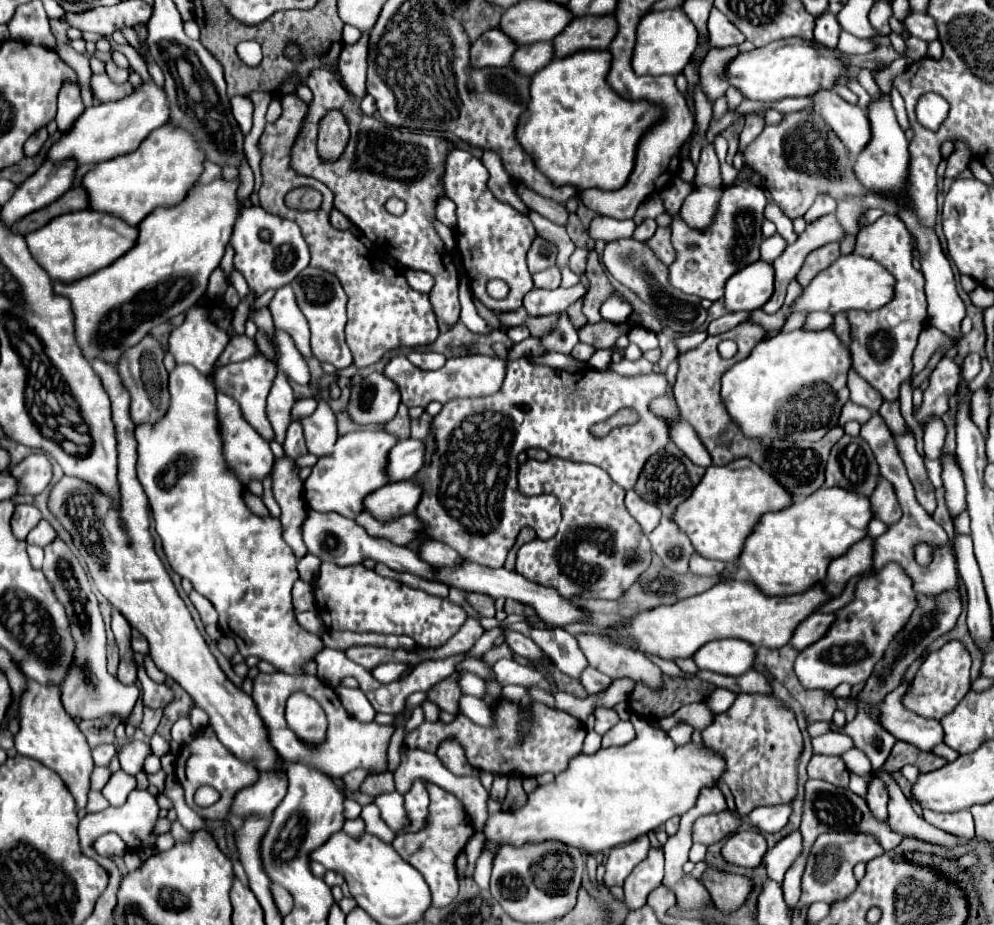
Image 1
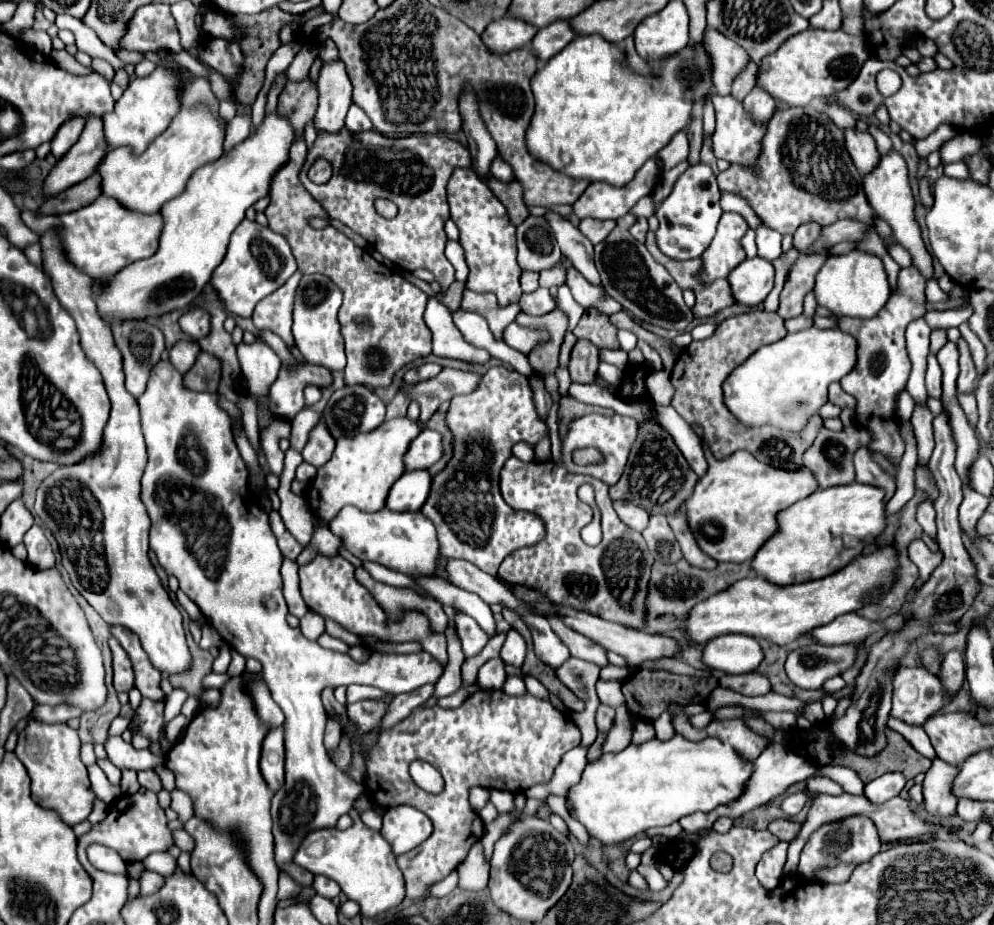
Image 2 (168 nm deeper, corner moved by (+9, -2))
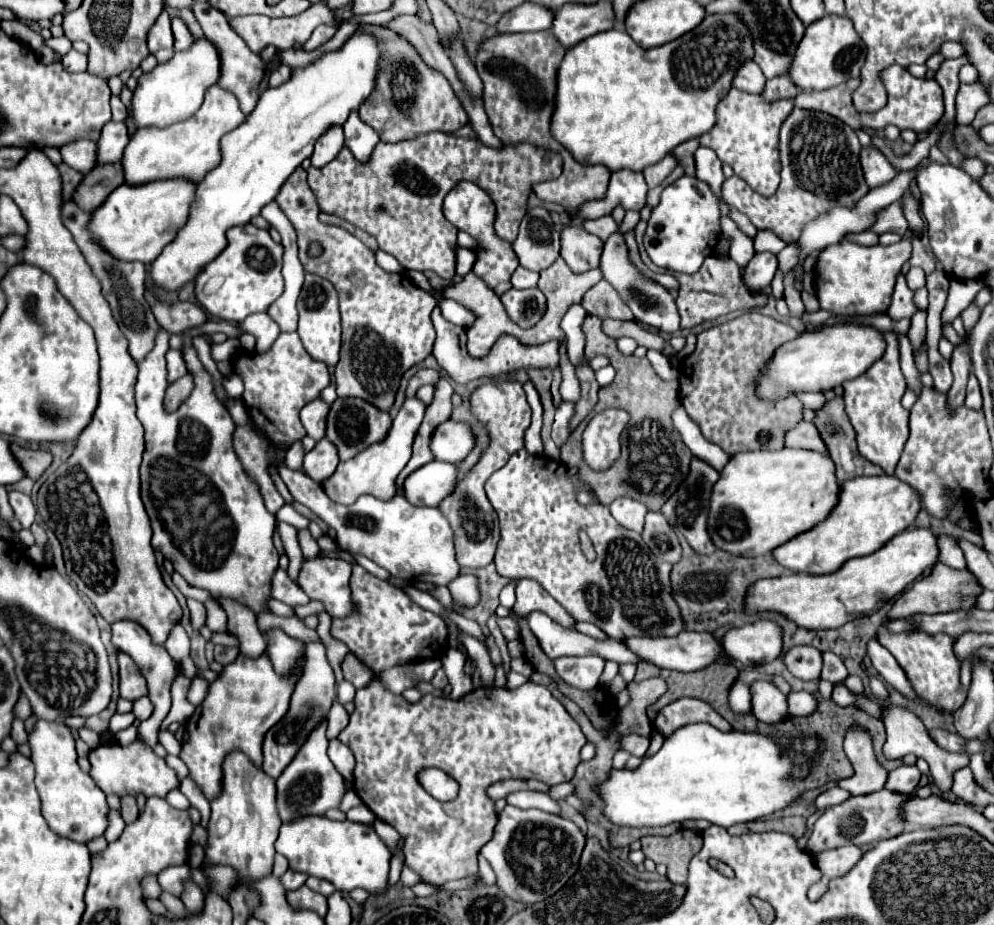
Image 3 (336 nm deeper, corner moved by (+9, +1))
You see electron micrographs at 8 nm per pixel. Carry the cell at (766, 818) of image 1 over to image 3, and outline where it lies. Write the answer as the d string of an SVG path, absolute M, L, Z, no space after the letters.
M834 786L834 788L828 788L826 792L818 794L818 798L816 798L816 806L818 806L818 808L828 808L828 806L834 806L834 804L846 800L848 796L850 796L850 794L848 794L846 790Z

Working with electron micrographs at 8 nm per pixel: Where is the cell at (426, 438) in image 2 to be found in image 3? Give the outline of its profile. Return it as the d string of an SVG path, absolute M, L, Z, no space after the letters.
M442 422L432 434L432 454L434 460L460 462L474 446L474 436L464 422Z

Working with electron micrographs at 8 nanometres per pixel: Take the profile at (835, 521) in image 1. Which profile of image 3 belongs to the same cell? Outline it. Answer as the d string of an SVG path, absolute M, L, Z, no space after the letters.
M860 476L840 482L838 502L828 518L810 530L794 536L778 546L772 556L792 572L802 574L832 574L846 560L866 556L884 546L892 536L906 530L920 510L920 496L894 476Z

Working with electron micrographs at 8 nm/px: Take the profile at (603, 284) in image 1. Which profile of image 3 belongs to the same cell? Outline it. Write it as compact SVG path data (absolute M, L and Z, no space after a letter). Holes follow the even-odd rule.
M586 316L584 324L582 324L582 332L586 336L586 354L588 354L588 360L592 360L596 354L606 354L616 370L616 378L610 386L600 388L598 404L594 406L590 416L587 416L570 434L566 444L560 448L560 460L564 460L564 464L570 468L572 466L578 468L580 478L594 488L594 492L602 504L608 506L612 500L616 500L620 496L628 496L632 500L646 504L648 510L660 510L664 506L664 502L678 490L680 482L684 482L684 478L688 476L690 460L692 460L692 452L684 446L678 430L672 424L672 412L680 404L678 382L660 380L646 358L622 354L616 346L616 340L606 336L600 330L600 324L602 324L602 320L598 316ZM606 408L624 408L626 412L630 412L630 422L624 430L620 458L606 472L594 472L582 460L580 436L594 414L602 412Z

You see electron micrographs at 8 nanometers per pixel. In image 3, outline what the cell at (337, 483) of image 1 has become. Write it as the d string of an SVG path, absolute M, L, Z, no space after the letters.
M416 396L406 398L400 412L392 420L392 426L390 426L384 442L378 442L376 446L368 446L368 450L362 450L360 454L356 454L356 458L350 458L348 462L340 462L336 472L332 474L332 478L326 478L322 482L322 488L328 494L328 498L332 502L346 504L346 506L354 504L362 494L372 494L372 496L376 496L380 500L394 498L398 494L396 478L402 472L402 468L406 466L406 462L410 460L412 442L414 442L416 430L422 424L424 410L426 410L426 404L422 404Z

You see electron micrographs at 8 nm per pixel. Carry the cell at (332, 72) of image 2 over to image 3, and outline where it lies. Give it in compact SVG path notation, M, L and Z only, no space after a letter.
M330 126L318 140L314 146L314 154L312 154L312 166L326 166L332 158L336 158L336 154L340 152L340 148L344 146L344 132L342 126Z

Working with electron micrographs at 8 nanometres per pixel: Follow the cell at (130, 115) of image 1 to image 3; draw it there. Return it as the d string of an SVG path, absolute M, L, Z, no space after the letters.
M196 40L194 46L186 52L176 52L172 60L158 64L152 72L142 74L140 82L134 90L132 104L128 108L132 124L138 128L166 128L170 124L182 122L184 118L190 118L204 100L204 92L208 86L216 84L220 76L220 58L216 48L206 40Z

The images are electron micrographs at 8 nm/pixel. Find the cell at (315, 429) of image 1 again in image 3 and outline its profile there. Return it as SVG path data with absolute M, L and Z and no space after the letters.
M326 438L316 442L316 446L304 456L304 472L314 482L326 480L336 470L336 466L338 466L336 448Z

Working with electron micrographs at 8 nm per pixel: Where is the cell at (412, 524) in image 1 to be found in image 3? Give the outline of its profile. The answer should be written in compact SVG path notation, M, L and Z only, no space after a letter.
M278 452L280 476L288 486L292 498L306 508L310 508L320 520L336 530L336 540L342 550L352 554L362 554L388 570L392 576L406 578L412 582L428 582L436 586L446 586L458 576L458 562L454 558L454 542L448 520L436 508L412 506L402 494L396 494L388 502L380 502L372 496L362 496L352 506L340 506L324 494L322 486L305 473L292 470L284 464L286 452Z

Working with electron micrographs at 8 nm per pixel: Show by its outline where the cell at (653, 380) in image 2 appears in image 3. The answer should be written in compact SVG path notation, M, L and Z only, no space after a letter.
M782 448L778 452L766 452L766 450L740 452L730 456L716 486L712 486L708 534L716 548L730 554L740 554L740 556L770 554L776 546L788 542L796 534L810 530L814 524L822 522L834 508L836 498L838 498L838 480L834 476L834 462L830 456L812 450L792 450L792 448Z

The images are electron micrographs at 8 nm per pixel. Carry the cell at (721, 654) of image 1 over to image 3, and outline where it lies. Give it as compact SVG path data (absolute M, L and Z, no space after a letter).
M760 618L752 624L734 626L720 638L720 644L728 660L738 660L744 666L768 664L782 650L782 632L774 622Z

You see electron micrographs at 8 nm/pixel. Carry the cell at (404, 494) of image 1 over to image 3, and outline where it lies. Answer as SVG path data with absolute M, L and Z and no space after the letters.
M428 462L420 470L414 470L402 486L404 496L414 506L438 506L456 484L456 466L448 462Z

